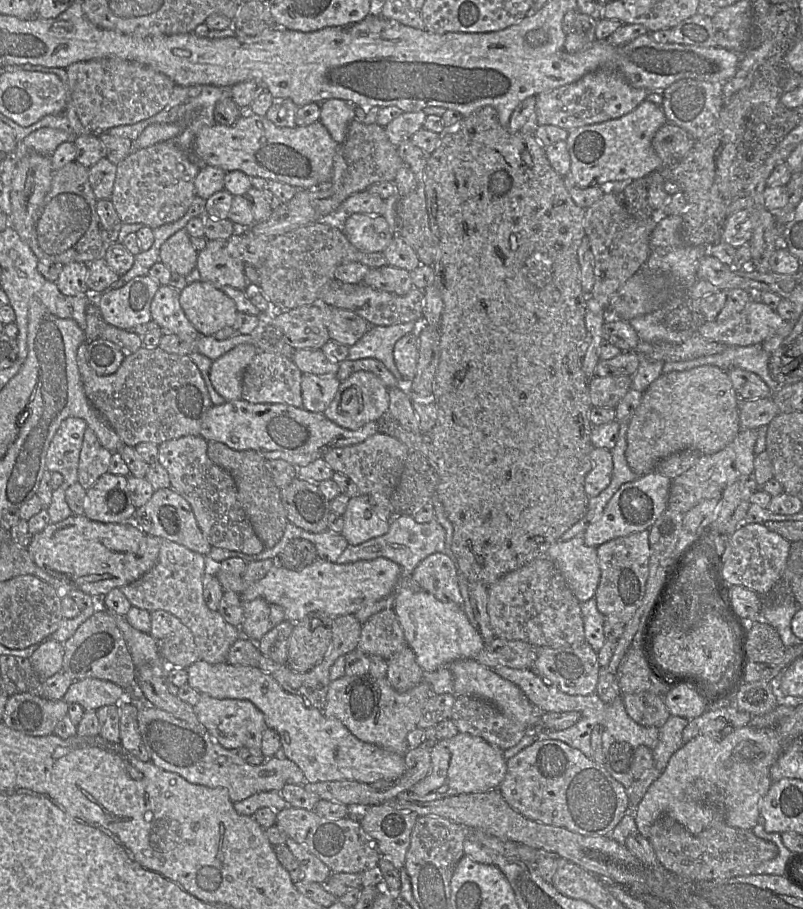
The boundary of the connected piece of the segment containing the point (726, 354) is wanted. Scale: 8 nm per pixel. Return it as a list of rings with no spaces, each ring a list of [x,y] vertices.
[[[761,344],[751,346],[728,346],[723,352],[702,356],[693,360],[667,362],[662,369],[663,374],[686,371],[696,367],[712,365],[725,371],[740,368],[757,374],[772,390],[777,392],[782,386],[775,381],[769,371],[768,364],[771,353],[767,353]]]

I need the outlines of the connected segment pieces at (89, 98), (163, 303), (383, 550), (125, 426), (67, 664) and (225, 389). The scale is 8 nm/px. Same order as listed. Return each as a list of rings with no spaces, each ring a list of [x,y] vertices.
[[[116,57],[74,63],[66,68],[68,96],[81,124],[91,133],[132,125],[164,109],[176,86],[172,79],[148,66]]]
[[[161,285],[151,302],[151,318],[162,329],[163,334],[175,334],[185,341],[199,341],[203,336],[191,324],[180,305],[180,291],[170,285]]]
[[[398,515],[391,521],[390,529],[385,535],[370,539],[357,546],[349,544],[335,563],[347,564],[383,557],[400,566],[401,576],[409,576],[426,557],[438,552],[445,553],[445,539],[446,531],[436,520],[418,523],[410,515]]]
[[[85,342],[77,350],[77,364],[85,394],[91,405],[119,435],[124,445],[134,447],[144,442],[159,445],[183,436],[200,436],[202,423],[214,404],[199,368],[189,355],[168,353],[159,347],[142,346],[134,354],[125,357],[115,373],[100,376],[87,363],[86,350]]]
[[[96,611],[86,619],[75,633],[63,643],[62,670],[78,681],[86,678],[108,680],[122,687],[126,692],[136,681],[136,666],[111,613]]]
[[[240,344],[231,349],[217,360],[214,360],[210,368],[210,381],[215,390],[227,401],[242,399],[242,381],[243,374],[254,356],[264,351],[259,351],[254,345]]]

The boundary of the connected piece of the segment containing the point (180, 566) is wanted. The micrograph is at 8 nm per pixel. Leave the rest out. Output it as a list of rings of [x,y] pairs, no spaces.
[[[163,539],[154,566],[134,582],[120,588],[132,606],[149,612],[163,610],[177,617],[193,634],[194,642],[200,658],[210,664],[227,663],[229,648],[242,637],[241,629],[227,623],[218,611],[208,608],[203,598],[203,588],[206,576],[214,566],[207,556],[194,552],[178,543]]]

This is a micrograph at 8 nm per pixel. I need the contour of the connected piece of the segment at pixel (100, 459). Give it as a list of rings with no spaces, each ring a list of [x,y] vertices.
[[[87,427],[79,456],[77,483],[86,490],[92,487],[108,472],[112,454],[101,445],[94,431]]]

